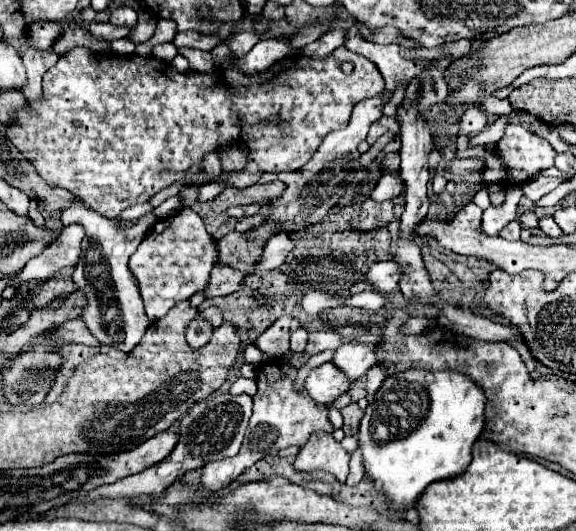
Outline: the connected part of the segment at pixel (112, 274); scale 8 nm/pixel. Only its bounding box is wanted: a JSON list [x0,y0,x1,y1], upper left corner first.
[62,200,156,352]

